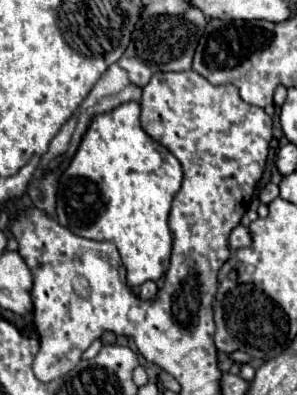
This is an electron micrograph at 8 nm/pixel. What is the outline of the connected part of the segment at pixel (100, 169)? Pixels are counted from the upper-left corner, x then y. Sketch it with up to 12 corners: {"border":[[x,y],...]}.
{"border":[[140,105],[94,115],[60,225],[112,241],[128,285],[170,263],[180,161]]}

